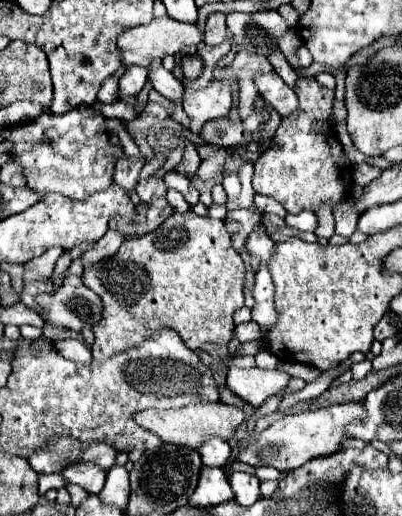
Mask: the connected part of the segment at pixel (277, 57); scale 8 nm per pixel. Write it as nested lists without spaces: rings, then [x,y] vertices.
[[[274,49],[270,52],[268,59],[278,75],[283,77],[283,81],[285,81],[289,87],[293,87],[293,89],[295,89],[295,83],[297,83],[297,79],[299,79],[299,77],[297,77],[295,69],[289,65],[282,52],[279,49]]]

